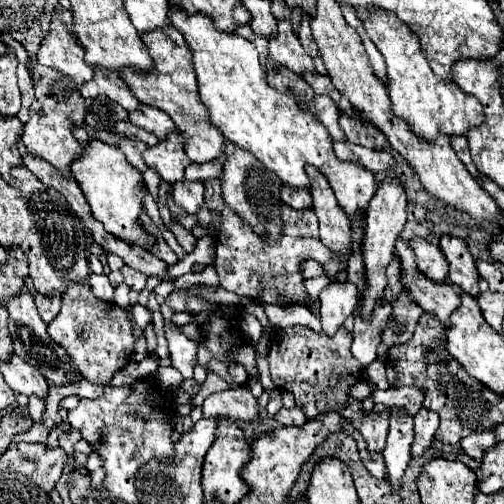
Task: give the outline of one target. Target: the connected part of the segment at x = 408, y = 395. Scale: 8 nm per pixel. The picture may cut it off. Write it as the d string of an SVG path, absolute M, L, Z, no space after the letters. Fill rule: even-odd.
M390 387L386 391L376 389L372 393L372 397L374 397L374 403L384 403L386 407L398 405L398 407L408 409L408 413L416 415L420 411L420 407L422 407L424 391L422 389L414 389L414 387Z

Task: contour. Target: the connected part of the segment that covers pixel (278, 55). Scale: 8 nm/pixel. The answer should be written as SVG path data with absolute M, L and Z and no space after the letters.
M278 19L278 33L276 33L276 37L270 39L268 51L270 51L270 57L274 59L274 63L284 65L298 75L302 75L306 71L314 73L312 57L306 55L306 51L302 49L298 35L294 33L292 23L288 19Z

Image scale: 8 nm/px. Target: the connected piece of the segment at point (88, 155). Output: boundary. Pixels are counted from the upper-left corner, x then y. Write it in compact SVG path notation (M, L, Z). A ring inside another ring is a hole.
M92 139L86 147L82 147L80 157L70 163L72 177L80 185L94 219L98 219L106 231L114 233L116 237L146 247L154 239L138 225L138 215L142 211L142 197L144 197L144 179L142 173L128 165L126 157L120 153L118 147L110 147L98 139Z

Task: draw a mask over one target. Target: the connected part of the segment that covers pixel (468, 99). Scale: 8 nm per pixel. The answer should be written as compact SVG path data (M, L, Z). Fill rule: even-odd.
M374 7L362 13L358 13L356 9L356 15L360 17L360 21L364 21L368 37L374 41L386 61L386 89L392 103L392 113L408 121L414 133L418 133L422 139L432 141L440 133L446 133L448 137L466 135L470 127L476 127L484 121L482 103L476 97L464 93L454 81L440 81L432 73L416 35L406 29L402 21L398 21L392 13Z

